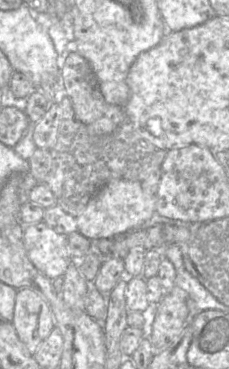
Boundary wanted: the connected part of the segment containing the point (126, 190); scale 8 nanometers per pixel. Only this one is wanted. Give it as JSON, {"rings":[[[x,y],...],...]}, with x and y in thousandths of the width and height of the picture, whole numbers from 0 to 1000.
{"rings":[[[498,485],[454,501],[332,588],[341,626],[397,653],[485,650],[607,618],[651,618],[686,604],[786,599],[686,585],[681,528],[633,523],[594,491]]]}

